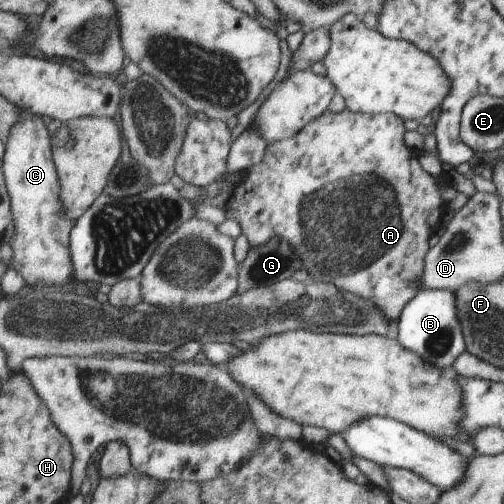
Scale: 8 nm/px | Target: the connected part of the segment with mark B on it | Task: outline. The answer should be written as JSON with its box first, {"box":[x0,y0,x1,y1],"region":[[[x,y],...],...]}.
{"box":[393,289,465,370],"region":[[[451,289],[419,291],[403,308],[393,335],[401,346],[417,353],[426,363],[437,365],[441,370],[450,370],[452,360],[465,347],[459,319],[456,317],[454,292]]]}

